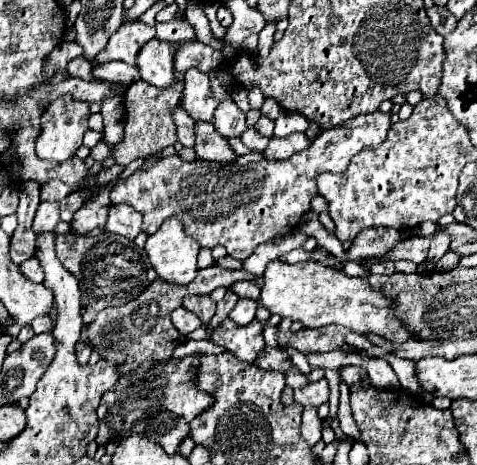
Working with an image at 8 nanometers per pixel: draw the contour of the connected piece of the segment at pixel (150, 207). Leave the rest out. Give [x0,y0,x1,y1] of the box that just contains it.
[111,112,391,260]

